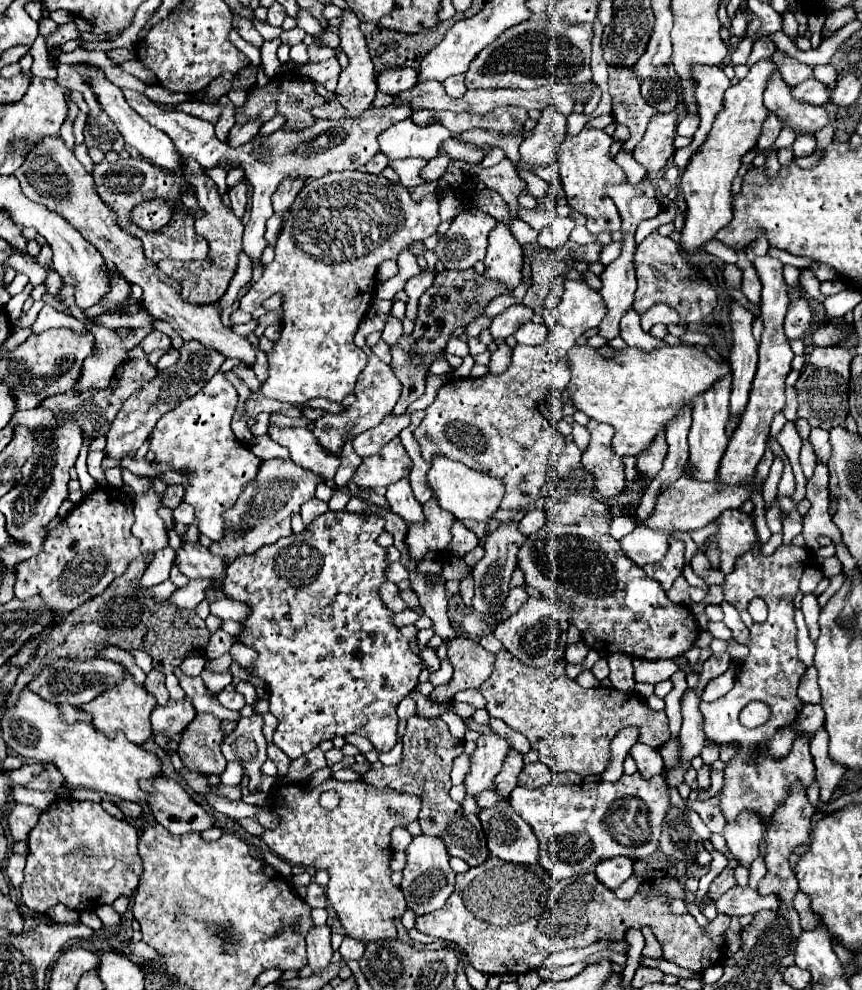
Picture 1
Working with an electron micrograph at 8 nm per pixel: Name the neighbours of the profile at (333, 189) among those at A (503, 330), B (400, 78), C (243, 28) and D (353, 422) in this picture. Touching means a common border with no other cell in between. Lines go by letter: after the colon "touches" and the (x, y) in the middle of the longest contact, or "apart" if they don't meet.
A: apart
B: apart
C: apart
D: touches (359, 374)

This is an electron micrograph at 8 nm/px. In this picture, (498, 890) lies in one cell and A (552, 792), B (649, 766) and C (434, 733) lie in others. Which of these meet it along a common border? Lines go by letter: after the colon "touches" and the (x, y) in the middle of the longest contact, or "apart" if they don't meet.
A: touches (563, 878)
B: apart
C: touches (482, 863)

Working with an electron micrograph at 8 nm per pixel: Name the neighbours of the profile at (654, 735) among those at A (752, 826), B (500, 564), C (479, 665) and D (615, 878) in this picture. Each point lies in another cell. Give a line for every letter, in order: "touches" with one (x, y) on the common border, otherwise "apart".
A: apart
B: apart
C: touches (489, 672)
D: apart

